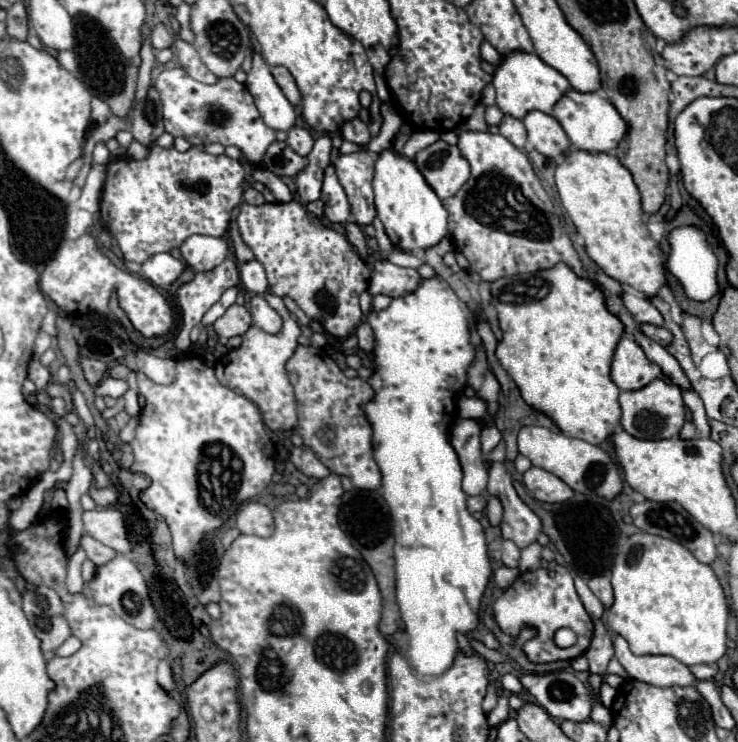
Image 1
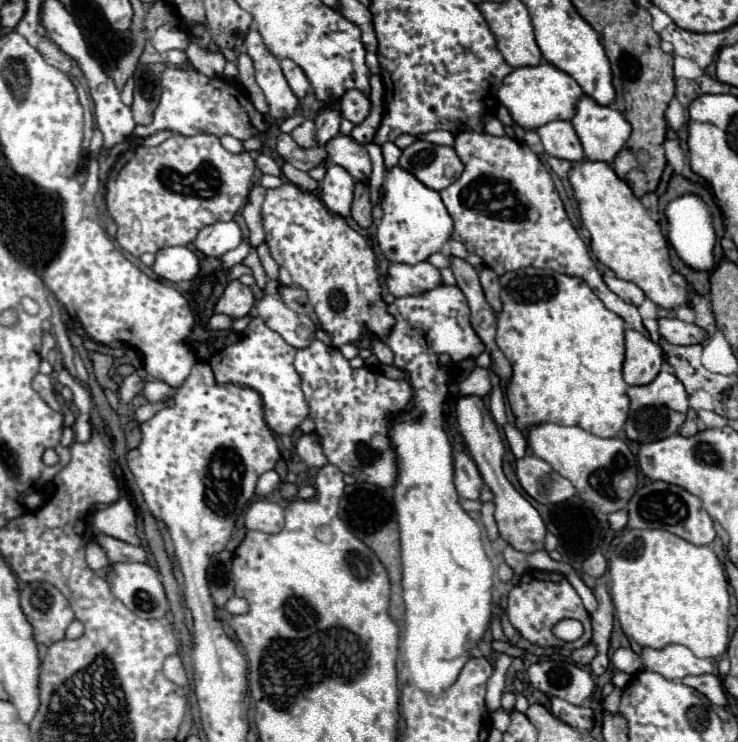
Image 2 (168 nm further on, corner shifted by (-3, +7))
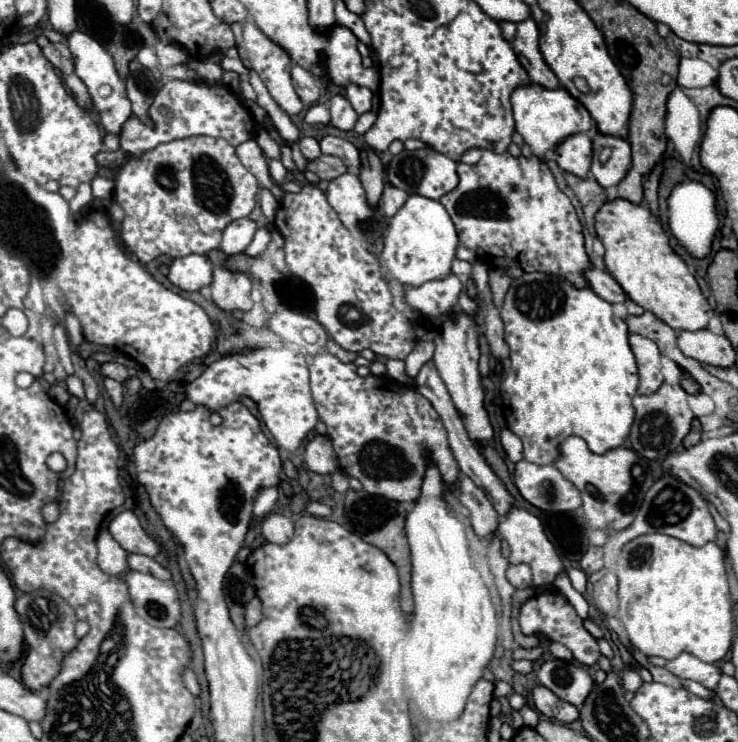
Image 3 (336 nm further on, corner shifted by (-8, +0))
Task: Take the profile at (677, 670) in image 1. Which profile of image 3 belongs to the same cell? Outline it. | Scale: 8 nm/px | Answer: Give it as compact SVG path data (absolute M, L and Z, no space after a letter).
M679 654L677 658L669 660L665 664L665 670L669 670L671 674L679 676L681 680L695 680L695 682L701 682L703 686L715 690L717 684L719 684L719 676L721 676L721 670L715 666L715 664L707 664L707 662L701 662L699 658L695 658L693 654Z

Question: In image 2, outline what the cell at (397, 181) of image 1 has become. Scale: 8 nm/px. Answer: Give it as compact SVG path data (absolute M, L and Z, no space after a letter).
M394 167L386 173L384 189L384 217L376 231L376 239L384 257L390 263L416 265L426 261L432 253L438 253L452 233L452 221L446 213L446 207L442 205L438 191L428 189L414 175L406 173L400 167Z

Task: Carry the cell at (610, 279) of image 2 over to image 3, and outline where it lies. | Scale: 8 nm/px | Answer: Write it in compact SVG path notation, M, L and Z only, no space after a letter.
M589 268L589 270L585 272L585 276L587 276L587 280L589 280L593 292L595 292L597 296L601 296L603 300L607 300L607 302L611 302L611 304L617 304L617 302L625 304L625 302L627 302L625 290L615 282L615 278L613 278L609 272L599 270L599 268Z

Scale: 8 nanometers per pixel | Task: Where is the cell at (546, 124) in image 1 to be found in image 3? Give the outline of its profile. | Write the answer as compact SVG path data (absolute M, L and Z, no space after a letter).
M573 134L565 138L557 150L557 164L565 172L573 172L575 176L585 178L591 166L591 138L587 134Z

